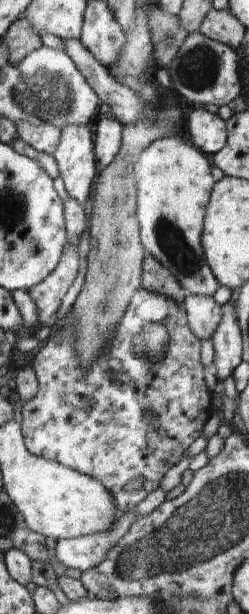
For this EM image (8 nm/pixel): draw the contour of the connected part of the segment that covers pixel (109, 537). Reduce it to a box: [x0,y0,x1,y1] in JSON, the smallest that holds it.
[55,511,135,572]

